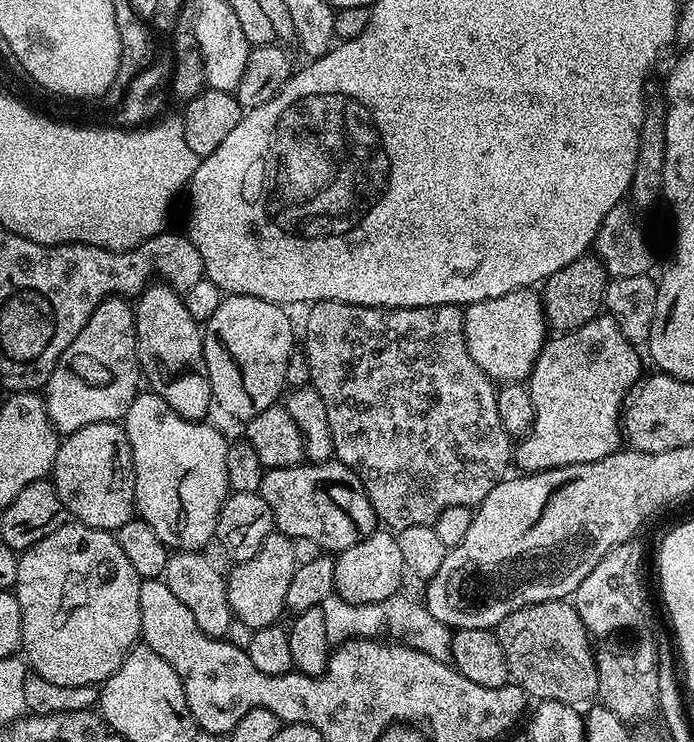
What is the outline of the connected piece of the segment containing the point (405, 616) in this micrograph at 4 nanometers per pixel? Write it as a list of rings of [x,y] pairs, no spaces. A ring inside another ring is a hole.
[[[335,594],[326,597],[322,605],[326,614],[326,634],[333,645],[345,644],[353,638],[376,638],[381,635],[383,628],[389,628],[395,639],[401,644],[409,644],[430,658],[447,661],[452,654],[453,629],[448,628],[430,610],[425,608],[419,599],[411,600],[405,594],[397,594],[386,598],[382,602],[373,604],[355,604],[346,602]]]

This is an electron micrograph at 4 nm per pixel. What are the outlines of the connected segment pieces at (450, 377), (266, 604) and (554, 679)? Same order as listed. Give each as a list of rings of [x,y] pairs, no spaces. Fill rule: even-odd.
[[[318,300],[308,310],[308,321],[304,324],[304,345],[302,345],[304,358],[308,362],[307,379],[310,381],[311,387],[318,390],[318,394],[326,406],[326,418],[330,418],[330,434],[334,438],[334,446],[336,447],[335,459],[347,466],[351,472],[356,473],[356,477],[362,482],[364,493],[370,498],[372,509],[376,512],[377,521],[384,523],[385,520],[389,524],[385,525],[392,530],[399,530],[406,526],[422,526],[423,524],[435,525],[438,514],[442,514],[442,510],[446,510],[450,506],[466,506],[467,508],[479,506],[486,498],[486,494],[490,494],[490,490],[494,490],[494,486],[499,484],[502,477],[507,473],[504,471],[507,470],[508,464],[510,468],[510,461],[514,456],[514,448],[510,443],[508,432],[504,429],[502,418],[498,414],[498,402],[496,401],[497,385],[480,369],[478,362],[474,362],[474,358],[470,358],[470,350],[466,346],[466,338],[464,337],[463,311],[455,304],[431,304],[421,308],[375,308],[374,306],[362,306],[361,304],[347,304],[341,300]]]
[[[273,530],[266,542],[262,542],[254,558],[239,561],[233,567],[236,569],[227,573],[228,601],[233,617],[254,630],[277,623],[281,619],[279,616],[285,615],[286,590],[290,586],[290,578],[294,578],[297,566],[292,542],[291,536],[284,536],[281,532]]]
[[[551,600],[531,604],[522,610],[514,610],[514,614],[496,625],[494,631],[502,646],[502,654],[506,654],[509,677],[529,697],[537,701],[557,700],[573,706],[587,705],[597,699],[598,670],[594,640],[582,622],[575,603]]]

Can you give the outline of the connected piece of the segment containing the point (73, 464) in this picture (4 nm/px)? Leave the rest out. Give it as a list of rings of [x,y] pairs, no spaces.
[[[98,422],[67,433],[60,440],[50,479],[58,490],[58,498],[81,524],[115,533],[134,519],[136,475],[132,447],[119,423]]]

